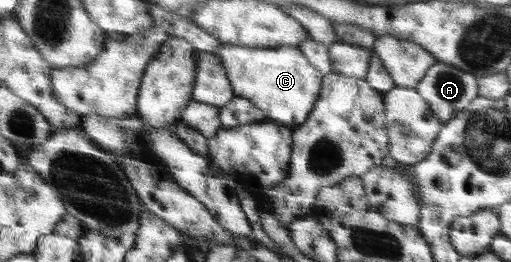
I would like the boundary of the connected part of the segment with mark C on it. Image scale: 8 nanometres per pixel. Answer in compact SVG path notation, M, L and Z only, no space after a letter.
M223 43L212 52L221 59L234 94L250 100L264 113L267 121L293 130L309 119L320 95L322 73L297 47L253 48Z

